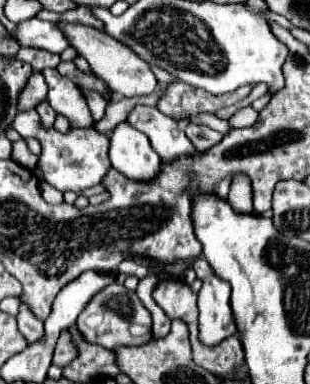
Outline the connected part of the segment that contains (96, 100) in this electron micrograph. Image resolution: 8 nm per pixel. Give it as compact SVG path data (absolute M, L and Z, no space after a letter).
M90 92L88 94L88 108L90 108L90 112L92 112L92 118L94 118L94 122L98 122L102 116L104 116L104 110L106 110L106 100L98 94L98 92Z

